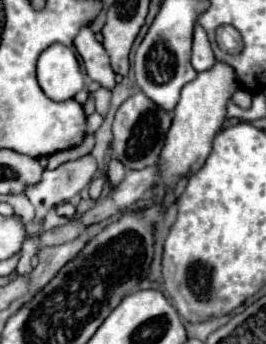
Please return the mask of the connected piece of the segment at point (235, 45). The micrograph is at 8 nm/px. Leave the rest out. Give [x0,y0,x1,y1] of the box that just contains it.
[216,26,242,54]

